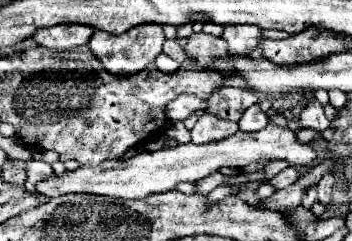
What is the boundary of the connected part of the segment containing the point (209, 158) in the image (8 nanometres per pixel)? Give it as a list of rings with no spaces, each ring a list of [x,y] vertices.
[[[267,124],[261,132],[237,132],[219,142],[207,144],[185,144],[175,148],[163,148],[157,152],[139,152],[129,160],[109,160],[101,166],[79,166],[75,172],[65,172],[63,176],[47,178],[37,184],[37,190],[47,198],[55,198],[69,192],[87,192],[99,196],[113,196],[125,200],[141,200],[155,192],[175,190],[181,182],[199,182],[223,166],[245,168],[259,160],[287,160],[289,164],[311,164],[317,158],[315,150],[307,144],[299,144],[295,132],[289,128],[279,128]]]

